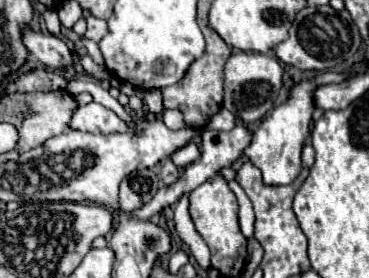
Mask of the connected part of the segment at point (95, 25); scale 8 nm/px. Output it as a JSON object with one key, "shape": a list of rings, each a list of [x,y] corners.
{"shape":[[[90,16],[90,18],[88,18],[88,30],[86,30],[84,38],[94,40],[94,42],[100,42],[100,40],[106,36],[106,32],[108,32],[106,20],[100,20],[100,18],[96,18],[96,16]]]}

